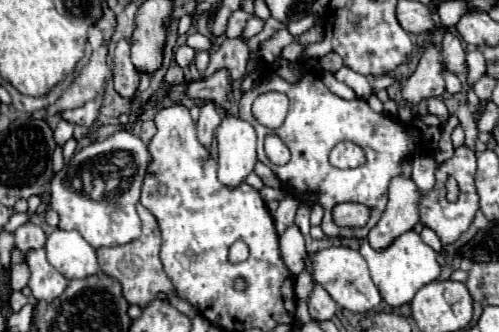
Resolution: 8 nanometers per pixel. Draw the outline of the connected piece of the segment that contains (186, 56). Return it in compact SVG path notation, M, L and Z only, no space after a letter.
M186 44L176 50L176 62L178 62L182 68L186 68L186 66L194 60L194 56L196 56L196 50L190 48L190 46L186 46Z

